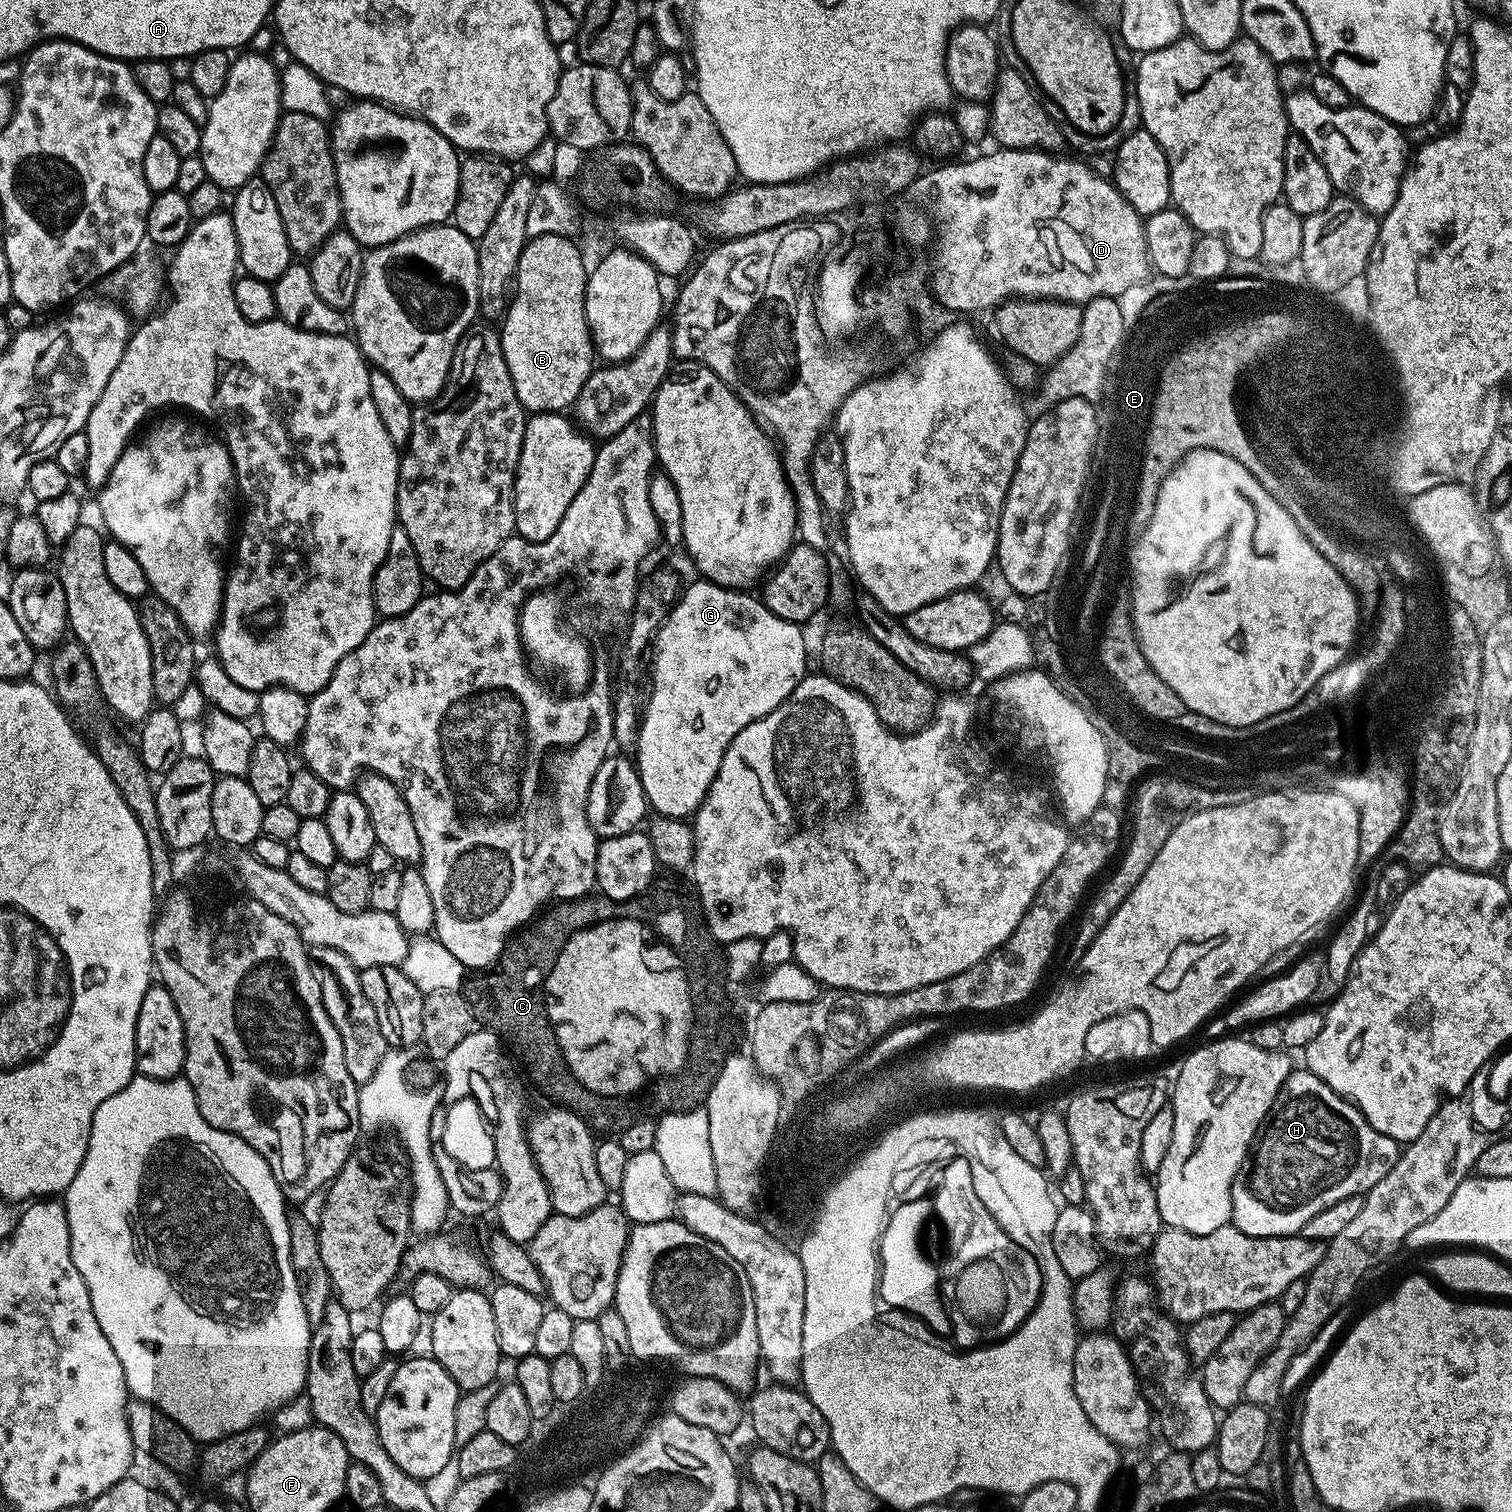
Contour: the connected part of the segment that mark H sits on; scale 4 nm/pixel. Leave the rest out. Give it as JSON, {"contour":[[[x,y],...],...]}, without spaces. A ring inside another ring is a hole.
{"contour":[[[1294,1070],[1284,1083],[1284,1088],[1278,1094],[1278,1098],[1274,1102],[1274,1106],[1262,1131],[1254,1141],[1254,1147],[1250,1153],[1250,1159],[1247,1161],[1246,1167],[1232,1184],[1231,1223],[1238,1230],[1242,1230],[1242,1234],[1246,1234],[1247,1236],[1297,1235],[1302,1230],[1302,1226],[1306,1226],[1306,1222],[1310,1222],[1310,1218],[1314,1218],[1314,1214],[1326,1210],[1326,1206],[1334,1206],[1334,1202],[1342,1202],[1342,1198],[1364,1196],[1367,1194],[1378,1182],[1382,1182],[1382,1178],[1386,1178],[1386,1174],[1390,1174],[1394,1162],[1398,1162],[1398,1158],[1401,1155],[1401,1141],[1390,1138],[1386,1134],[1378,1134],[1378,1130],[1374,1130],[1374,1126],[1370,1126],[1366,1122],[1364,1115],[1350,1101],[1344,1100],[1337,1092],[1330,1090],[1330,1086],[1326,1086],[1326,1082],[1319,1080],[1313,1072]]]}

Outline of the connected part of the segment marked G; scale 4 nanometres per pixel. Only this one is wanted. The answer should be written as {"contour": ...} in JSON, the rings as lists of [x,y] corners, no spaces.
{"contour":[[[703,578],[697,579],[697,584],[692,584],[688,589],[681,591],[679,593],[678,599],[667,609],[667,617],[664,622],[660,625],[655,633],[655,637],[651,643],[650,647],[650,657],[652,656],[652,693],[647,693],[646,703],[642,708],[642,715],[639,717],[639,732],[637,734],[636,745],[634,749],[634,763],[636,766],[637,772],[640,773],[640,781],[642,782],[642,790],[646,794],[646,798],[648,799],[651,811],[653,813],[662,815],[662,816],[675,816],[677,818],[688,818],[695,813],[696,809],[699,808],[701,802],[704,800],[704,796],[710,790],[710,786],[714,782],[714,778],[718,774],[718,766],[722,762],[722,758],[724,757],[724,751],[728,749],[730,746],[730,742],[732,739],[738,735],[738,733],[745,728],[746,726],[750,726],[750,722],[754,722],[755,720],[760,720],[766,714],[770,714],[774,711],[776,707],[781,704],[787,698],[791,692],[799,686],[801,680],[804,679],[806,673],[809,671],[808,668],[808,648],[804,645],[804,628],[799,624],[795,624],[794,622],[790,622],[786,618],[778,618],[778,614],[774,614],[764,605],[763,599],[757,598],[756,600],[752,596],[747,596],[747,591],[737,590],[734,588],[724,588],[721,584],[714,584],[710,580],[705,580]]]}

